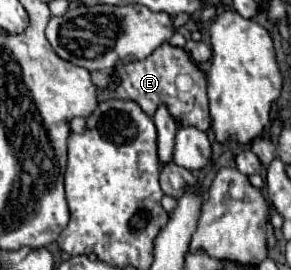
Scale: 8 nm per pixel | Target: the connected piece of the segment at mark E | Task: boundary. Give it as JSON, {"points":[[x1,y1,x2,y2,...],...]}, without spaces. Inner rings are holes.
{"points":[[160,45,150,57,142,61,134,61,122,67,116,67,108,73,104,71,92,71,92,81,98,89,98,101,108,99,122,99,122,101,136,101,144,113,150,117,156,113,156,109,166,103,172,117,176,117,178,125,192,125,200,131,208,131,210,119,208,119,208,97,206,97,206,73,200,71,200,67,190,59,190,53,184,51,184,47,174,45],[114,75,118,75,120,83,110,89],[178,79,184,79,178,83]]}

